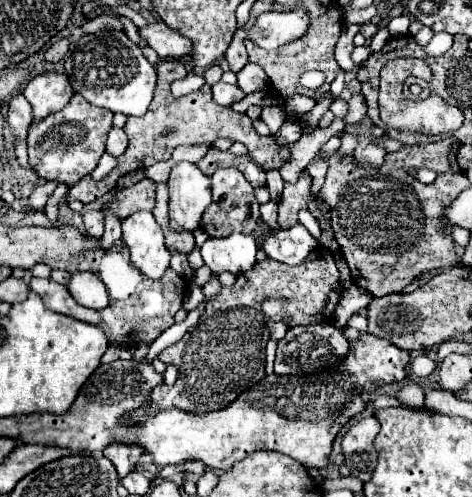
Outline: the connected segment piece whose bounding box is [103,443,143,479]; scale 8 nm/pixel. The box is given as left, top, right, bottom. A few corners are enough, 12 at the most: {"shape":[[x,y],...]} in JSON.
{"shape":[[113,443],[103,455],[115,465],[119,477],[129,475],[141,447]]}

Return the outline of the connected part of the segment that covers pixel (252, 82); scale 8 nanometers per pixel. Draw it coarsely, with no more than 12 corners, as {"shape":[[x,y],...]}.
{"shape":[[247,63],[239,73],[239,87],[245,93],[267,87],[265,71]]}

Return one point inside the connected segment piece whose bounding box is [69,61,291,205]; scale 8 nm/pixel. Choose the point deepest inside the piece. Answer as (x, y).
(196, 118)

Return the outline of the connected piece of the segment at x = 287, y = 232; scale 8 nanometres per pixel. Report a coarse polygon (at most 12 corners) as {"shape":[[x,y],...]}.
{"shape":[[299,223],[273,231],[263,251],[285,265],[299,265],[317,247]]}

